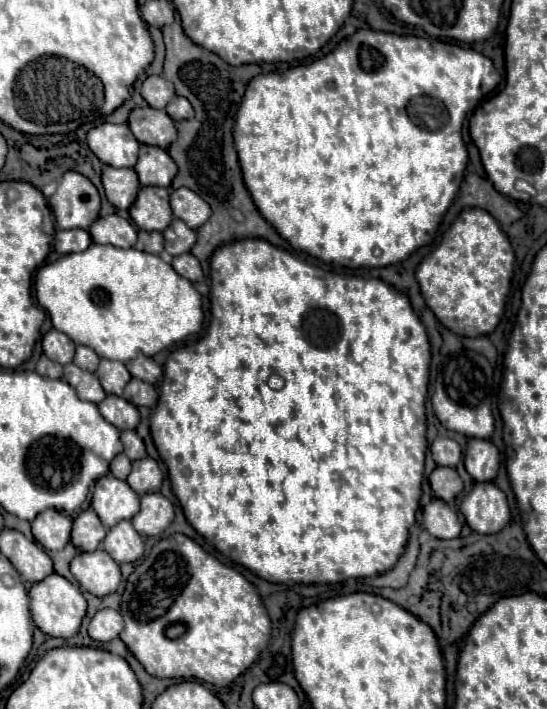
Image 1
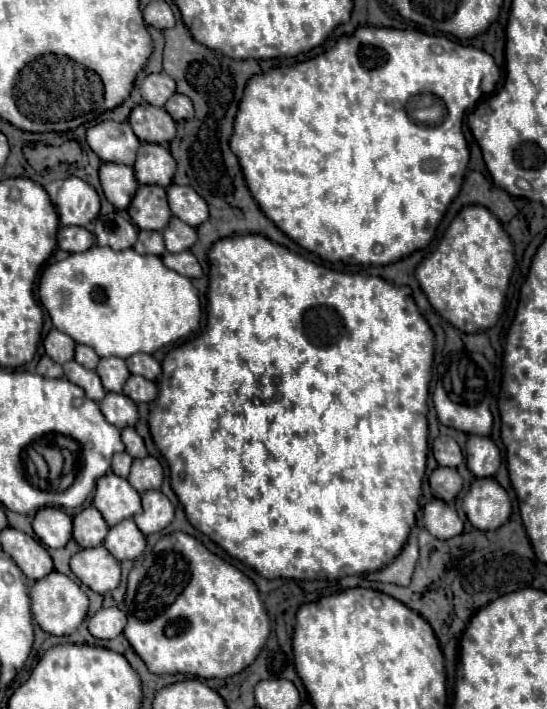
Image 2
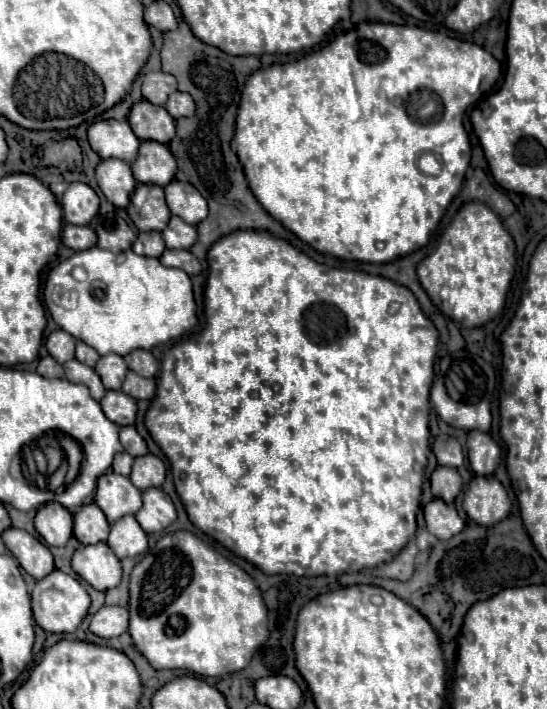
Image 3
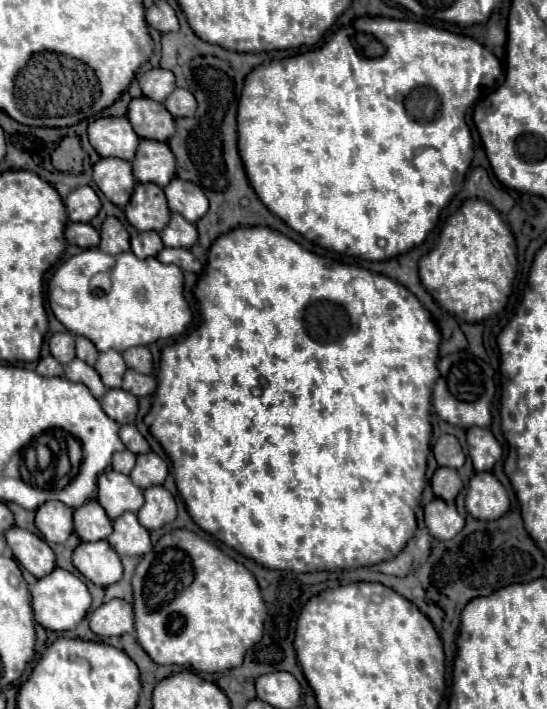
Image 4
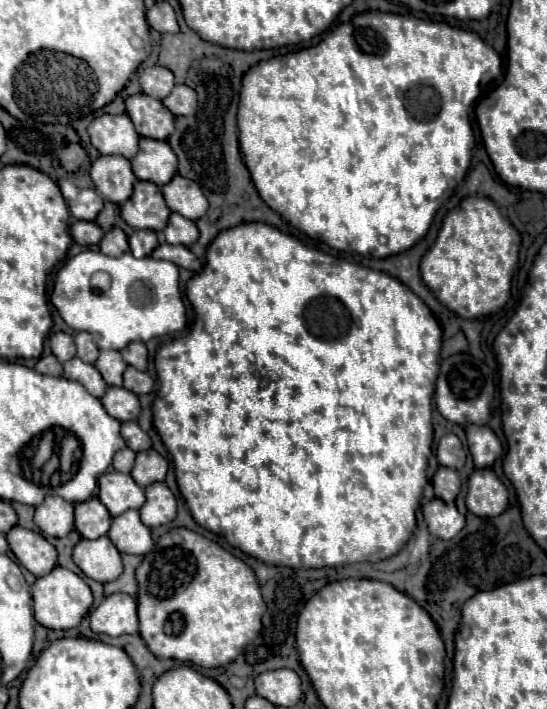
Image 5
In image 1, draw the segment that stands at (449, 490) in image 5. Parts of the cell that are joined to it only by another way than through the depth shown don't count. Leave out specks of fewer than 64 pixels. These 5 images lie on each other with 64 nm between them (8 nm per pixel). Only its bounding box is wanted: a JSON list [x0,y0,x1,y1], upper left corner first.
[430,468,462,504]

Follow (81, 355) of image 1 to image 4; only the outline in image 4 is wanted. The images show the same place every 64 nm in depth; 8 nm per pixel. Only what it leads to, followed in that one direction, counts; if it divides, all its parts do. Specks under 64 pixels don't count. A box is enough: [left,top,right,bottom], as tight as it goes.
[74,336,98,366]

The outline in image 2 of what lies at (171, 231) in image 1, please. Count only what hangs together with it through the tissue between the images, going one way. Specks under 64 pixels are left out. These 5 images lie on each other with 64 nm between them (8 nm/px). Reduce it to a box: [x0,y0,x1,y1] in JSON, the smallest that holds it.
[162,218,196,252]

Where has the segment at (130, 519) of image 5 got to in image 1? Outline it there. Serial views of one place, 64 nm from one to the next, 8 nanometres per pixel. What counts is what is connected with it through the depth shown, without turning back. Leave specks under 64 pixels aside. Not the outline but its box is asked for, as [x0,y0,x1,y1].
[102,520,144,564]

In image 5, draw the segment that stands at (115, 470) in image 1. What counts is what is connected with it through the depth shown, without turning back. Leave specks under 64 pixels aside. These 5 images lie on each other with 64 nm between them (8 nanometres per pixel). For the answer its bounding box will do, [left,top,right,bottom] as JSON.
[112,448,136,474]

